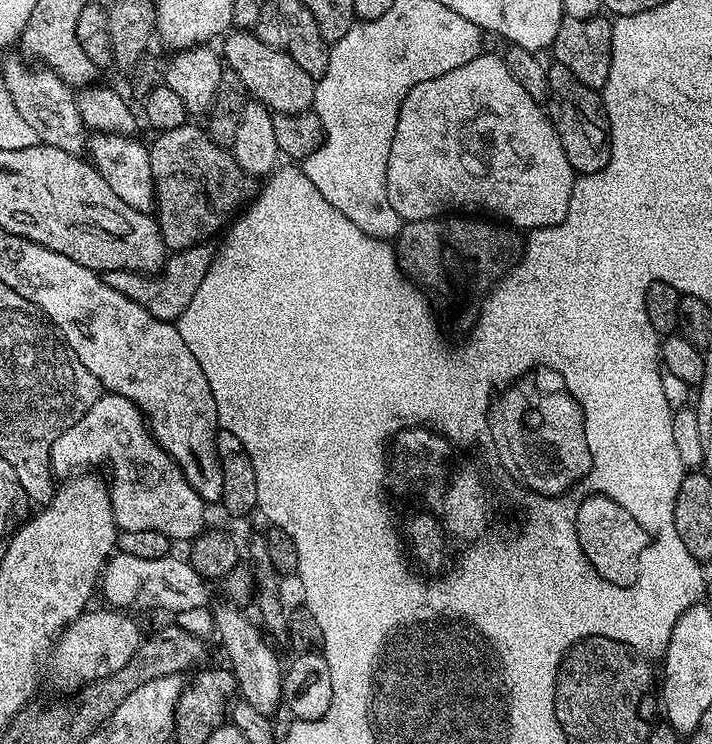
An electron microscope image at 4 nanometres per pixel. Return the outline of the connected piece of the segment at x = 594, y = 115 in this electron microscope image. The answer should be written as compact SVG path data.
M553 63L548 68L548 94L550 99L546 111L556 127L562 150L566 150L566 158L573 173L589 176L605 168L612 157L612 138L608 130L608 112L604 109L601 93L578 82L578 78L574 78L566 66Z

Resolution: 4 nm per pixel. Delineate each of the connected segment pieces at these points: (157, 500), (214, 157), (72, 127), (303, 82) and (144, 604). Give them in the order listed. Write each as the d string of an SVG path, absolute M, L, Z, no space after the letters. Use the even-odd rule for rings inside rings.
M102 394L74 426L67 428L59 436L52 447L53 477L71 477L85 471L87 464L116 464L116 477L110 480L112 498L112 519L120 532L130 530L158 530L158 534L166 534L169 540L191 542L205 531L204 508L206 502L196 493L194 486L182 474L182 470L171 456L152 438L152 433L144 419L140 407L130 398L122 398L115 394Z
M189 122L178 126L178 130L159 133L148 149L156 184L154 212L165 249L172 252L211 241L215 232L223 233L237 219L236 211L243 204L251 205L258 192L257 181L238 166L231 151L194 124Z
M24 60L6 61L2 72L6 90L10 90L14 106L18 106L18 114L22 114L22 118L26 118L30 126L34 126L34 134L39 143L80 156L89 147L90 132L78 114L73 89L56 72Z
M248 30L229 31L223 37L222 43L224 43L224 52L222 50L223 63L235 72L239 80L244 83L249 97L255 98L259 103L266 105L273 113L298 114L299 112L309 111L315 105L316 81L310 74L306 74L306 70L302 70L302 66L298 66L298 62L294 62L294 58L288 56L285 49L266 46L266 42L262 42Z
M117 551L109 555L102 571L98 576L98 592L104 595L105 605L116 610L132 610L128 608L157 608L160 612L175 614L182 610L194 610L205 607L208 601L209 585L198 573L188 565L187 559L169 554L162 558L134 558L134 554Z

